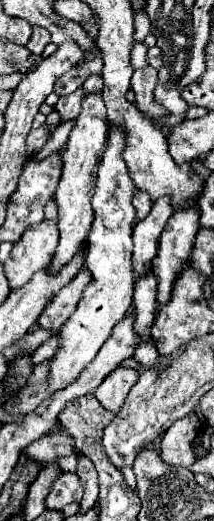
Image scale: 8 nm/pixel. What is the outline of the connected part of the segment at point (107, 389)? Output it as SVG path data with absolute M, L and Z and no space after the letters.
M119 366L103 380L103 384L95 390L95 396L99 398L99 402L103 402L103 406L107 406L107 410L117 414L121 410L123 400L129 394L131 386L137 380L139 380L139 372L135 368Z

